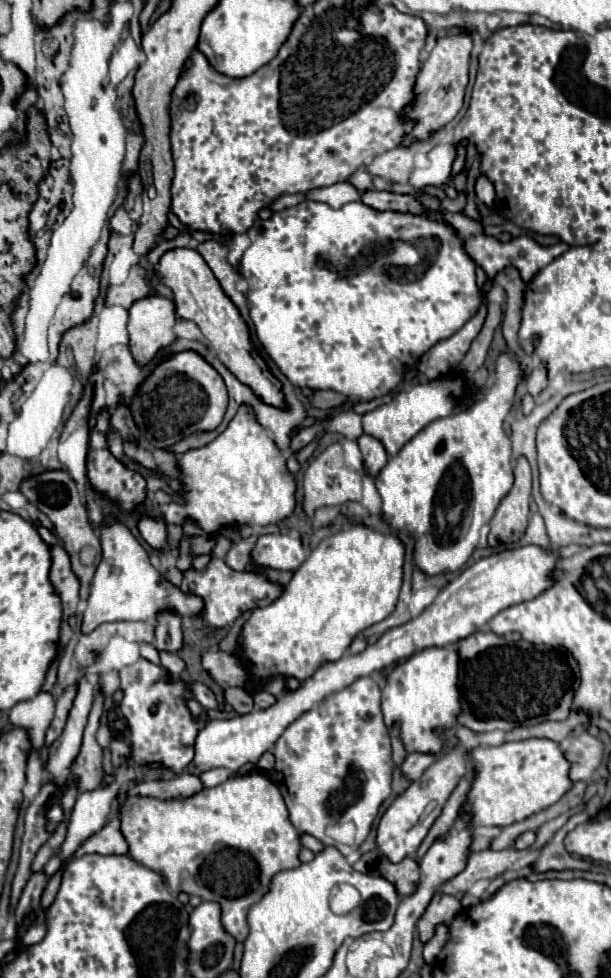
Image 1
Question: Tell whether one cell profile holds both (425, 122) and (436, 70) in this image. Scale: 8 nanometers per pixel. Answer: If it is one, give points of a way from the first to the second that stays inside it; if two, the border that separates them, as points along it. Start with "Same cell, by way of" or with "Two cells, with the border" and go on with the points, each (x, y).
Same cell, by way of (434, 119)

